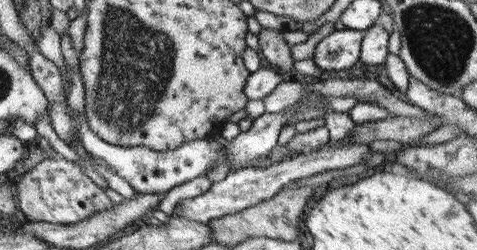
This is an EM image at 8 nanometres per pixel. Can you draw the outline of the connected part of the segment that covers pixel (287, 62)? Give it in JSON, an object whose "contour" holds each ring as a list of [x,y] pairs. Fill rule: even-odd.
{"contour":[[[261,27],[258,34],[258,43],[261,54],[265,60],[285,72],[293,72],[294,59],[291,57],[291,48],[285,43],[282,32],[279,29]]]}

